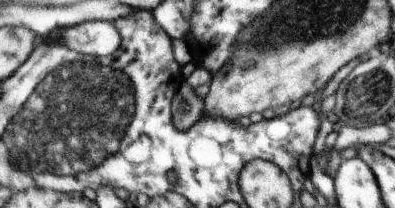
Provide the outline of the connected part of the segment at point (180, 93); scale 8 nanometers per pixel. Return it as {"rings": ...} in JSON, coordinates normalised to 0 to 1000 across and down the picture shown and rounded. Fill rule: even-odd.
{"rings":[[[463,394],[446,428],[430,486],[430,548],[438,611],[468,630],[504,582],[516,534],[511,476]]]}

